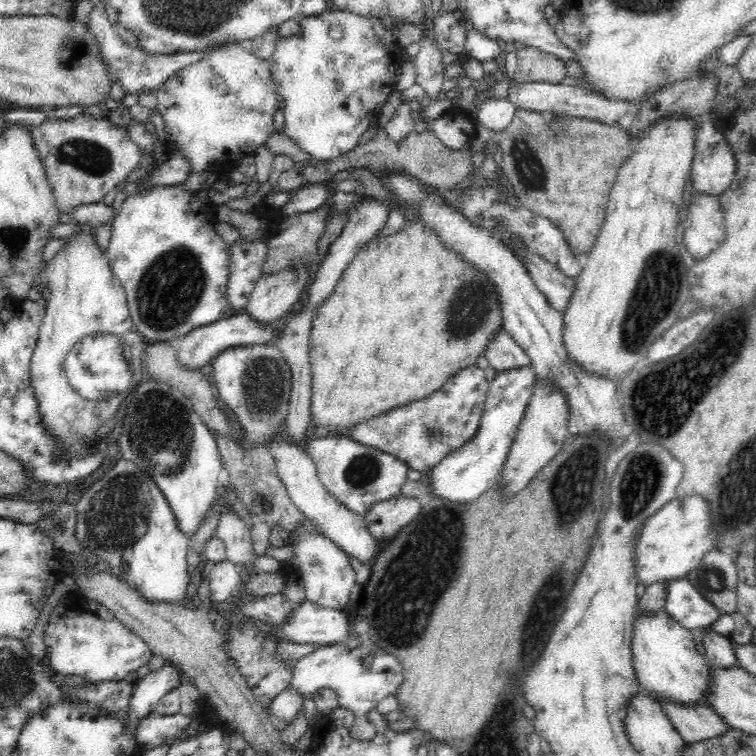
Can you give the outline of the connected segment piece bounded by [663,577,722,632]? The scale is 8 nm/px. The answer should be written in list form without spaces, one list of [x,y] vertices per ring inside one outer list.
[[[687,577],[670,581],[666,592],[663,611],[688,630],[703,630],[722,616],[714,604],[697,592]]]

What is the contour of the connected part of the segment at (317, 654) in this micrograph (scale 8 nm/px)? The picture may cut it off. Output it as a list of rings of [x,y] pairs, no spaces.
[[[370,640],[360,648],[349,649],[346,644],[323,645],[303,656],[293,668],[291,687],[302,696],[310,697],[321,688],[330,688],[337,696],[338,706],[352,711],[357,728],[351,735],[356,740],[368,740],[375,735],[374,725],[366,720],[366,714],[376,709],[378,702],[394,695],[404,681],[403,667],[396,656],[380,652]]]

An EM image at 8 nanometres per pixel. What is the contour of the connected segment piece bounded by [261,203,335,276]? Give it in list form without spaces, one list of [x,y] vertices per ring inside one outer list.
[[[327,203],[312,212],[296,212],[292,216],[287,215],[280,219],[276,226],[277,231],[267,240],[267,253],[261,264],[263,274],[269,276],[272,273],[277,273],[298,259],[302,259],[308,265],[308,268],[315,268],[315,265],[318,264],[317,254],[319,250],[317,242],[324,232],[327,218],[334,213],[334,210],[334,205]]]

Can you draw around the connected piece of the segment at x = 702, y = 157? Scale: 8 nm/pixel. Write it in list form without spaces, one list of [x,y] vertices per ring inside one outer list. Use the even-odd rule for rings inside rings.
[[[706,117],[698,122],[696,132],[696,154],[692,160],[691,177],[693,193],[718,197],[730,188],[735,175],[735,158],[725,141],[724,133],[720,133]]]

